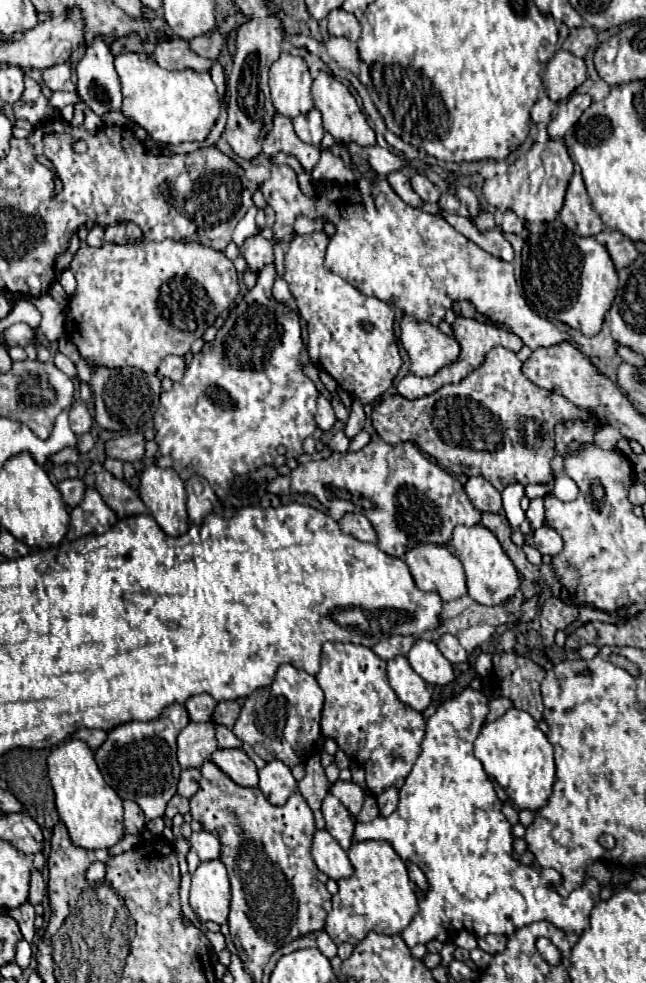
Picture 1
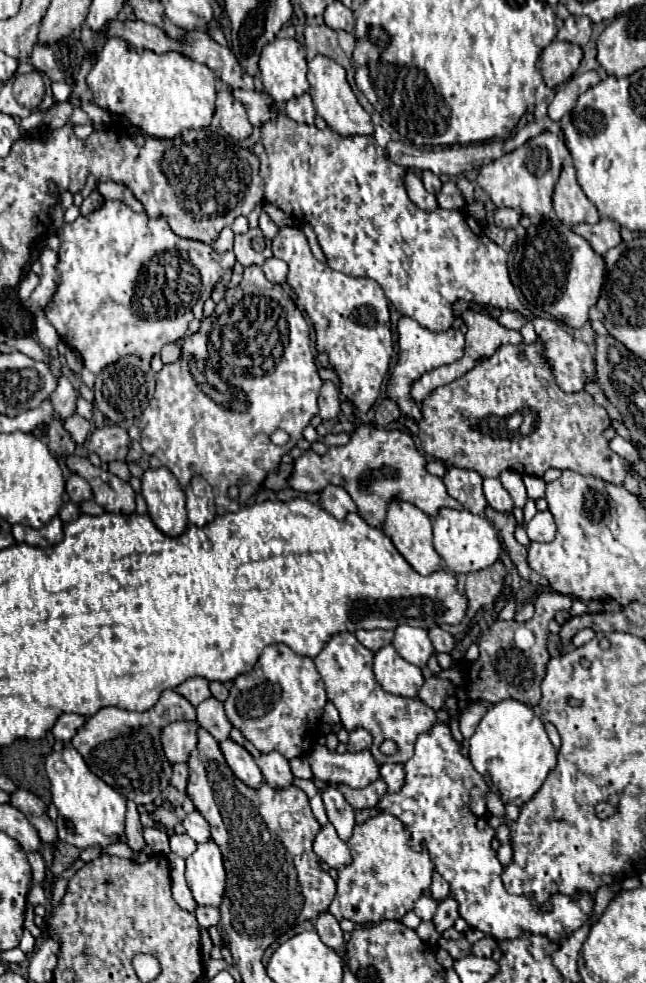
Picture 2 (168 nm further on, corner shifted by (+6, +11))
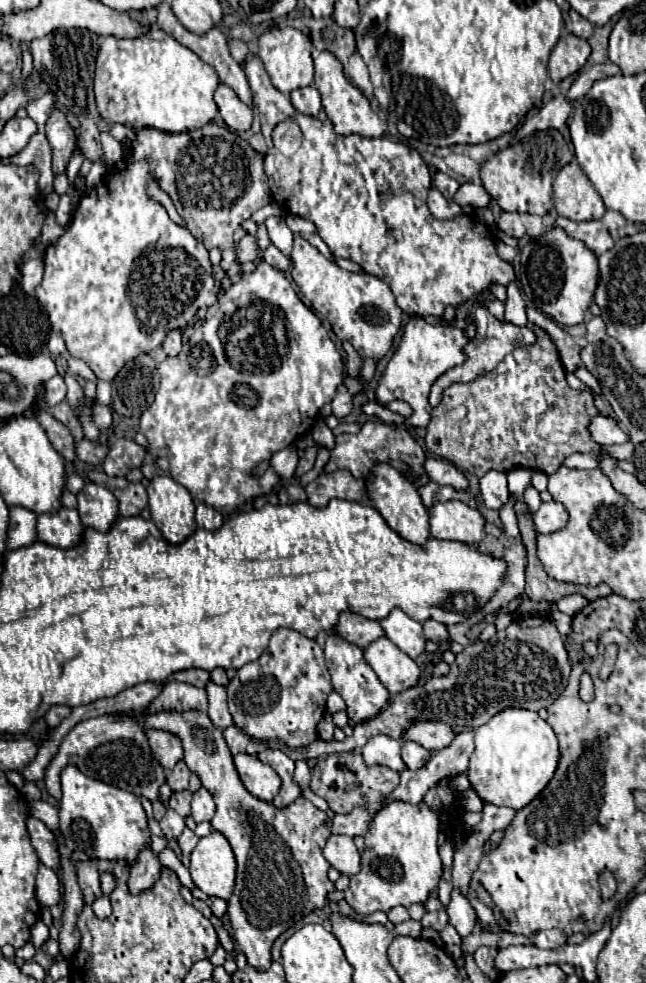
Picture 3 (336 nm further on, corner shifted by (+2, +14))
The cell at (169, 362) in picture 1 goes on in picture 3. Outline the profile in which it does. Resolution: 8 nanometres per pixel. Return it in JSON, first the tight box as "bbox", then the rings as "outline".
{"bbox":[164,329,182,357],"outline":[[[174,329],[174,331],[170,331],[170,333],[168,333],[168,337],[166,337],[166,341],[164,341],[164,351],[166,351],[166,355],[176,357],[176,355],[180,353],[180,349],[182,349],[180,331],[178,331],[178,329]]]}

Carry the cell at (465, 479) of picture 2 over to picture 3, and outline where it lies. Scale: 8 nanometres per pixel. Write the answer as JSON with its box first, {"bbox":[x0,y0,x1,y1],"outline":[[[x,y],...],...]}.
{"bbox":[424,457,468,489],"outline":[[[428,457],[424,461],[424,473],[430,477],[430,481],[434,481],[438,485],[452,485],[454,489],[466,489],[468,487],[466,477],[454,465],[450,465],[444,459]]]}

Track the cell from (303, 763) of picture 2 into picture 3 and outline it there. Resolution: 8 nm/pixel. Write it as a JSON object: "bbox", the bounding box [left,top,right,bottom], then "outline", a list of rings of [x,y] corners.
{"bbox":[294,761,310,789],"outline":[[[296,761],[296,773],[294,773],[294,781],[298,783],[300,789],[308,787],[310,783],[310,767],[304,761]]]}

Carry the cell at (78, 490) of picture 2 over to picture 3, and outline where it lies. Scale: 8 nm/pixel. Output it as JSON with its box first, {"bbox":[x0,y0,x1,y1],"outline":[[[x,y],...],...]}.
{"bbox":[78,481,118,533],"outline":[[[88,481],[78,493],[78,513],[86,527],[106,533],[118,519],[118,501],[112,491]]]}

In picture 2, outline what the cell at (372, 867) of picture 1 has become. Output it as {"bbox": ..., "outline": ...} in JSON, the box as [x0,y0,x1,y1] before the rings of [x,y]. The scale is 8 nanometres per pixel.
{"bbox":[328,816,434,924],"outline":[[[374,816],[364,824],[356,824],[352,838],[348,840],[352,862],[338,868],[336,894],[328,912],[338,920],[352,920],[356,924],[402,920],[414,902],[430,888],[434,864],[426,854],[412,852],[406,846],[406,828],[394,820],[394,816]]]}

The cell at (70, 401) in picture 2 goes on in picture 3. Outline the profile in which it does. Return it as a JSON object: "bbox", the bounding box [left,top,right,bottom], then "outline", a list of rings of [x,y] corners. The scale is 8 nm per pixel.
{"bbox":[44,375,66,407],"outline":[[[54,375],[44,383],[44,401],[48,407],[54,407],[56,403],[66,399],[66,385],[60,375]]]}

